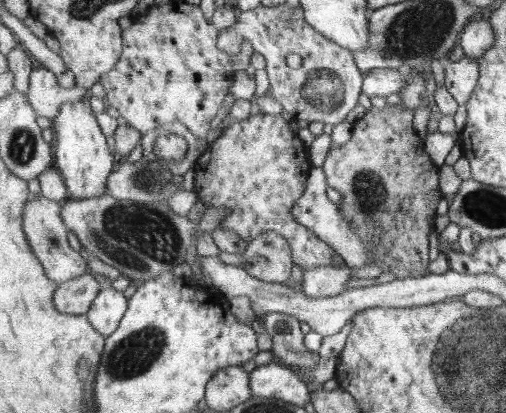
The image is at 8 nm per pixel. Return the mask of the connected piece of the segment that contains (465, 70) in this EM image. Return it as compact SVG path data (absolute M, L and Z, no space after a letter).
M465 55L456 62L446 63L444 79L457 103L467 106L480 80L479 59Z

